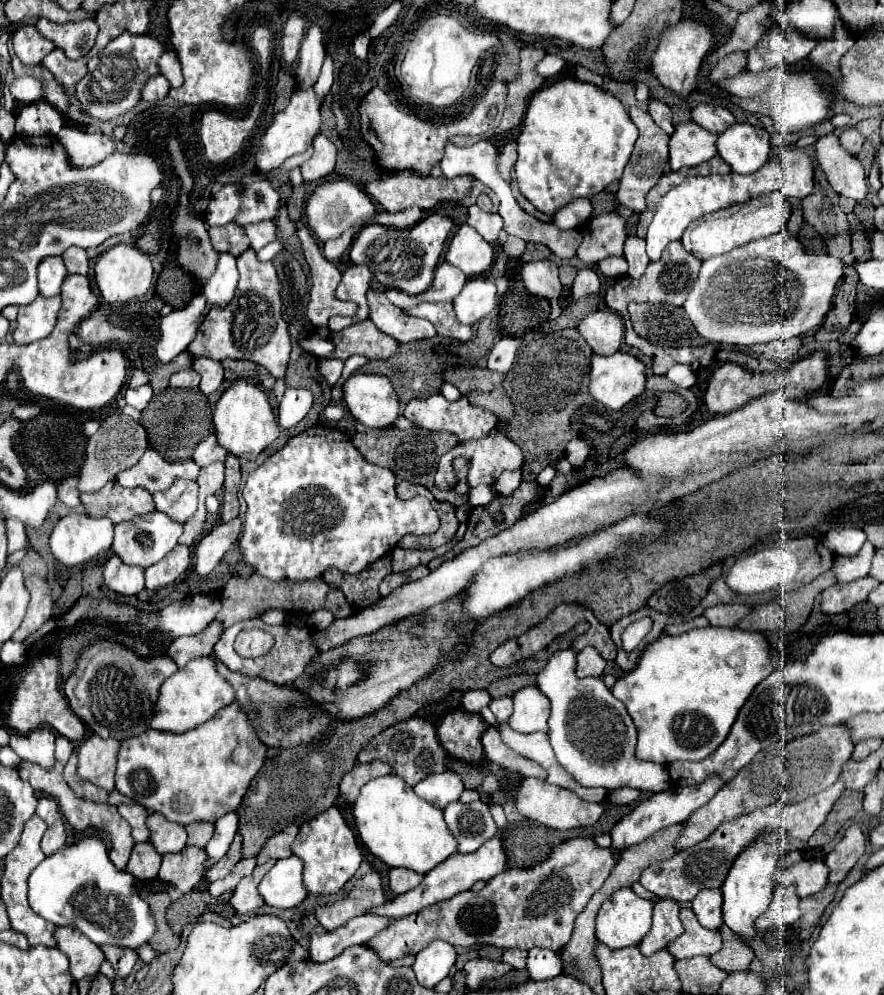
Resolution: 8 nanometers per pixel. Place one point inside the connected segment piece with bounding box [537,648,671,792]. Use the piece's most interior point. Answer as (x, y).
(592, 734)

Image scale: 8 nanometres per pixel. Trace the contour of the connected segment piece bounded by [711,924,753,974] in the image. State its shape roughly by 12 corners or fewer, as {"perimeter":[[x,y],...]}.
{"perimeter":[[725,924],[711,962],[727,974],[747,970],[753,950]]}

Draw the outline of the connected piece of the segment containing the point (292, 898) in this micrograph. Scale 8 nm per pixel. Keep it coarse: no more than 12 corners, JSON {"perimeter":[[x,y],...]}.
{"perimeter":[[289,856],[265,874],[265,904],[295,908],[307,898],[303,860]]}

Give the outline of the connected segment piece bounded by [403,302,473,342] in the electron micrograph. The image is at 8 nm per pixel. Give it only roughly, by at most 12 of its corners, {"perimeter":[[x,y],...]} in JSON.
{"perimeter":[[423,302],[403,308],[429,320],[439,336],[467,342],[471,326],[455,318],[453,304]]}

